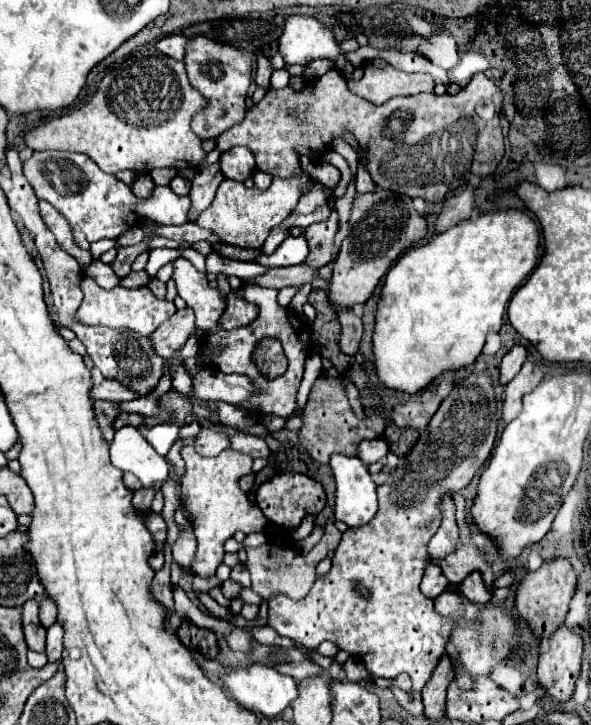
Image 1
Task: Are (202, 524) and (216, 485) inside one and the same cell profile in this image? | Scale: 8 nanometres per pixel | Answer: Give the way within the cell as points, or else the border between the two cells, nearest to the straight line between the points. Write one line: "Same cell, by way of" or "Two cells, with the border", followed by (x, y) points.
Same cell, by way of (206, 521)

